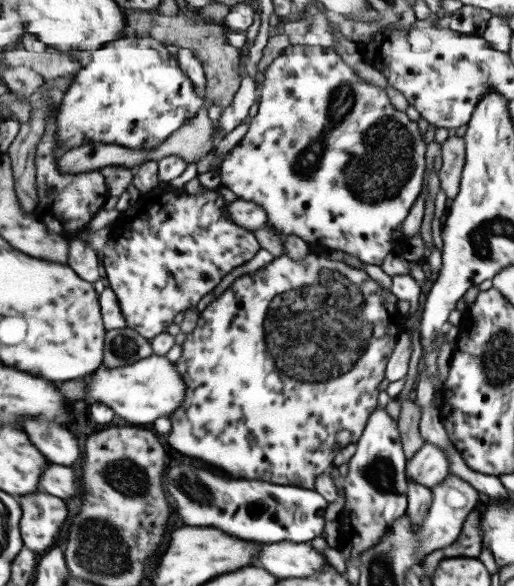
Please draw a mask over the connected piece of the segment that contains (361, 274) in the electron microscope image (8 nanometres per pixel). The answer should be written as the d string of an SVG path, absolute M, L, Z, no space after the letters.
M316 253L307 254L300 262L293 262L282 254L280 257L273 258L270 263L257 271L235 278L220 295L212 299L199 312L195 329L186 334L185 340L180 345L181 355L176 362L172 363L186 388L184 389L185 398L169 417L171 424L171 437L167 437L169 447L173 447L175 451L179 451L187 457L195 457L195 461L200 460L206 465L211 465L213 470L217 469L221 473L227 473L233 479L249 477L249 480L258 479L273 485L288 485L313 490L315 479L322 472L329 470L333 458L343 446L356 443L365 427L367 418L378 407L376 404L379 392L377 385L384 378L383 372L395 342L400 333L405 331L403 321L401 321L403 315L397 312L397 301L390 290L383 290L373 279L369 278L365 271L347 267L339 261L329 261L324 258L323 254Z

